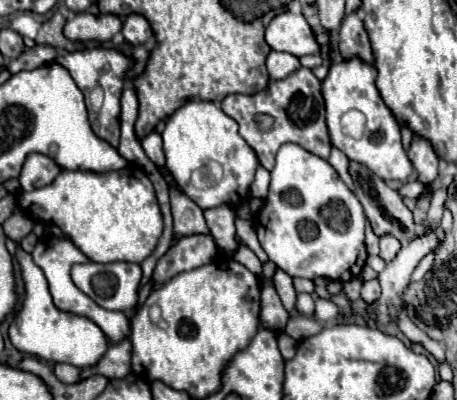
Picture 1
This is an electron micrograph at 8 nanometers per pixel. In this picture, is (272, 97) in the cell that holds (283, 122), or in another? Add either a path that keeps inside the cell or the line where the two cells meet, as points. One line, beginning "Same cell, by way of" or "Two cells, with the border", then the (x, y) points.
Same cell, by way of (273, 110)

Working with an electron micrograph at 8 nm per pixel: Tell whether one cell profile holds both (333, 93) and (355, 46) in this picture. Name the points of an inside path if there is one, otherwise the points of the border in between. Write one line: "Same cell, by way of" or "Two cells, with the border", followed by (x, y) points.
Two cells, with the border (342, 60), (350, 61), (353, 59), (360, 59), (362, 60), (362, 62), (365, 62), (366, 64), (373, 65)

